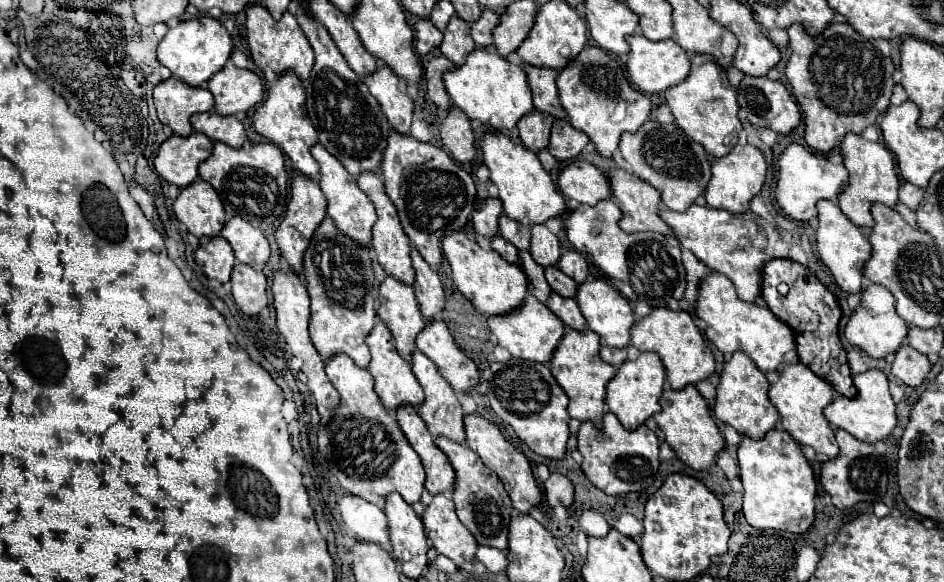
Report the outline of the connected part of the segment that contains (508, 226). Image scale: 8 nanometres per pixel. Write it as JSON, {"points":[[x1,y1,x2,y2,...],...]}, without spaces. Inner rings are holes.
{"points":[[505,214,499,218,499,232,501,232,501,236,507,240,507,242,511,242,515,248,519,248,519,250,529,250,529,244,531,244,531,240,529,240,529,226,521,226,519,222,515,222,515,220,511,220,511,218,507,218]]}

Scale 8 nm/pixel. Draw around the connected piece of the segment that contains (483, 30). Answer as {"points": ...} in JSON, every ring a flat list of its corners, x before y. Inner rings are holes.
{"points":[[483,10,481,18,473,22,471,26,471,36,477,46,491,46,493,44,493,28,499,24,499,16,493,10]]}

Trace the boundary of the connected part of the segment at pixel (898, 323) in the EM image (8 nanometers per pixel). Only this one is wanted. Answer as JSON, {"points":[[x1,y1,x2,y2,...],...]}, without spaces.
{"points":[[871,284,863,290,861,304,853,312,853,316,845,328,845,338,853,346,863,350,867,356,885,358,887,354,895,354,901,348,907,332,909,332,909,326,903,322,903,318,899,318,899,314,895,314,895,298,891,298,891,292,883,286]]}

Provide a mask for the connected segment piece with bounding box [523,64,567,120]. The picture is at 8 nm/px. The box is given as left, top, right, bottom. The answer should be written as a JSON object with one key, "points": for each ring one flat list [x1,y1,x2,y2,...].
{"points":[[523,64,523,68,527,72,527,80,533,90,535,108,545,114,555,116,557,120,567,120,567,112,563,110,559,96,557,96,557,86,555,86,557,72,551,68,535,68,527,64]]}

